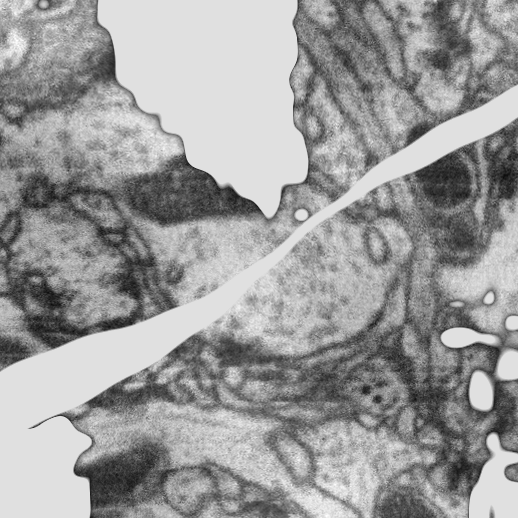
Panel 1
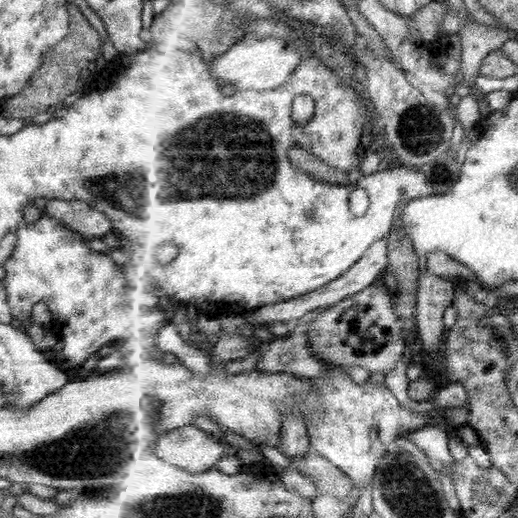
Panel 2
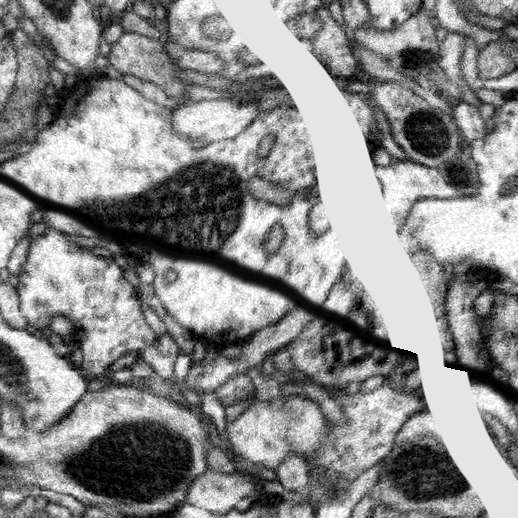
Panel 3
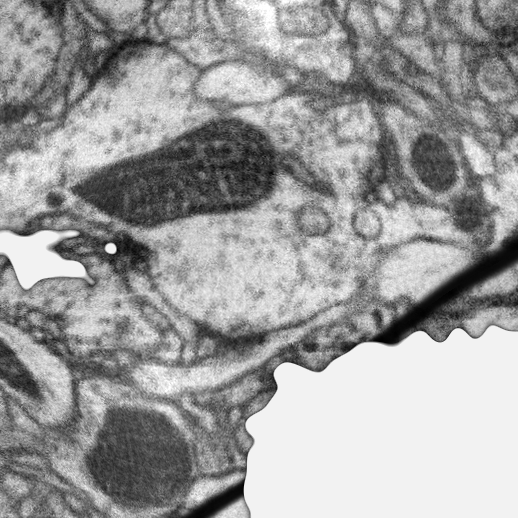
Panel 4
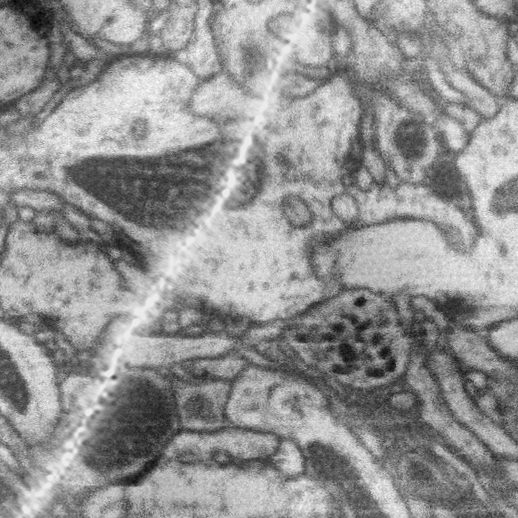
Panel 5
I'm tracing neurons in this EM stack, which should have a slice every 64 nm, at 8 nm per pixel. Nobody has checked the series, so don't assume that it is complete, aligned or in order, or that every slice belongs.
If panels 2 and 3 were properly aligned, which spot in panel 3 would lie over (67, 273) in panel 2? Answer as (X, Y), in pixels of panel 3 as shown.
(80, 278)

